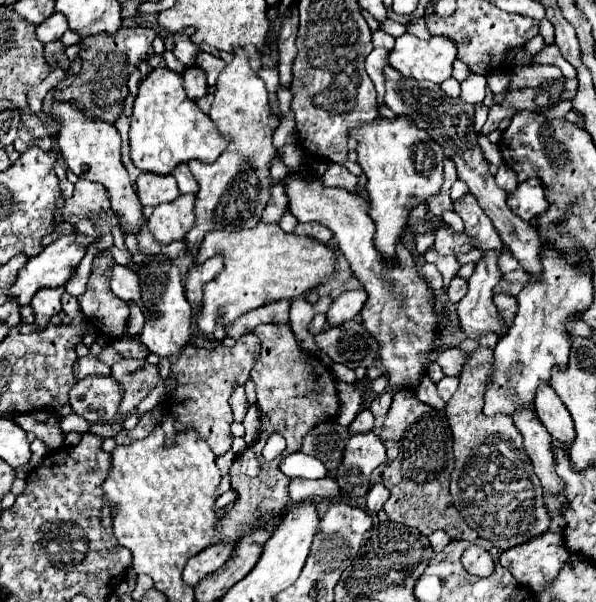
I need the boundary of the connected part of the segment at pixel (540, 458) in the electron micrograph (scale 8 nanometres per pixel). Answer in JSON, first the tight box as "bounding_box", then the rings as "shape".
{"bounding_box":[511,404,559,494],"shape":[[[523,404],[511,414],[515,426],[523,434],[523,446],[535,466],[535,474],[539,476],[543,490],[547,494],[553,494],[553,490],[559,490],[559,476],[553,468],[553,452],[551,452],[551,436],[545,430],[545,426],[537,420],[535,410],[531,404]]]}

